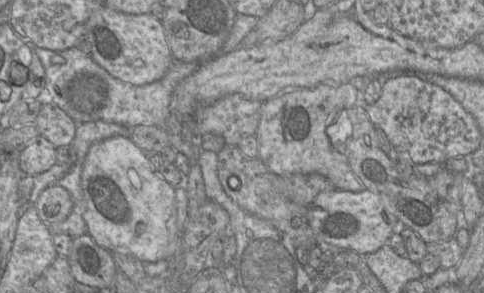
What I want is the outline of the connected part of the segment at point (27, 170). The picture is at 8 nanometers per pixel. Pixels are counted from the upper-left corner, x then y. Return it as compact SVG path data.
M38 135L18 156L23 174L38 175L57 162L57 148L44 136Z

